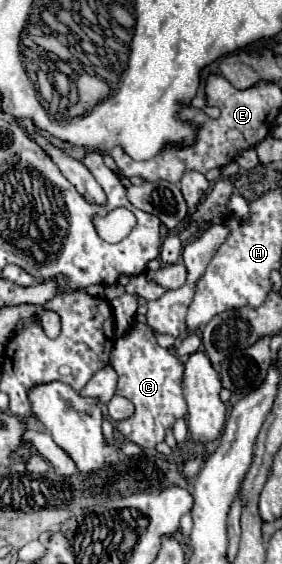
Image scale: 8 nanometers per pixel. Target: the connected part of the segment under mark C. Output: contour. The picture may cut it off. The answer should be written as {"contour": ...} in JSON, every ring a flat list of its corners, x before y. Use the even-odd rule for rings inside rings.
{"contour":[[136,322,129,332,116,338,110,364,118,372,116,394,128,398,134,404,134,414,118,420,116,430,120,432,120,436,138,444,140,448,154,448,164,440,164,430,178,418,184,418,188,414,186,400,182,396,184,364,170,350,162,348,156,342,152,330,140,322]]}

